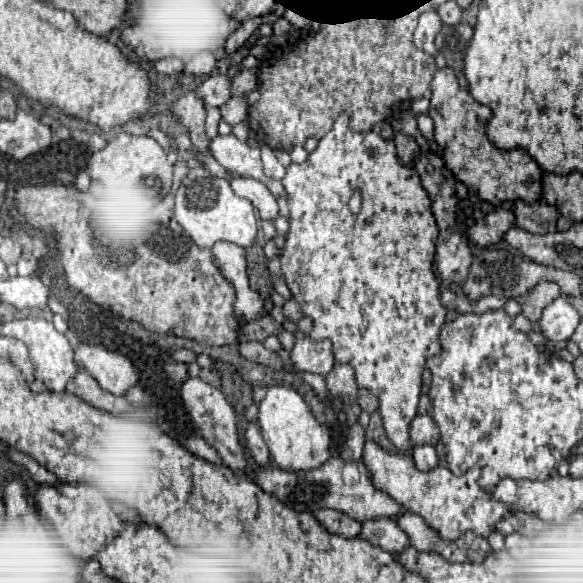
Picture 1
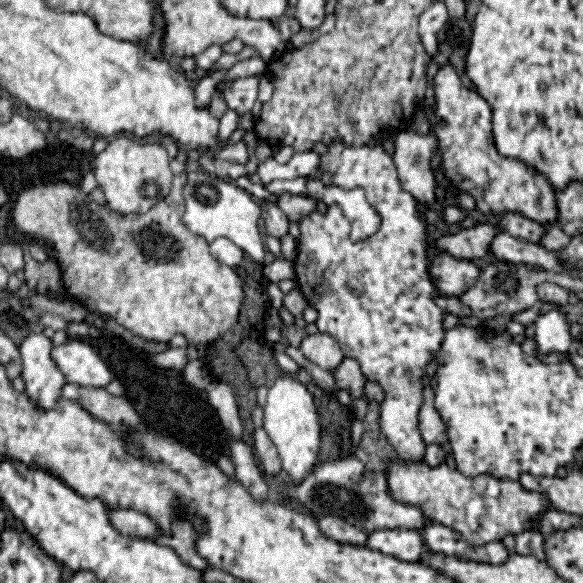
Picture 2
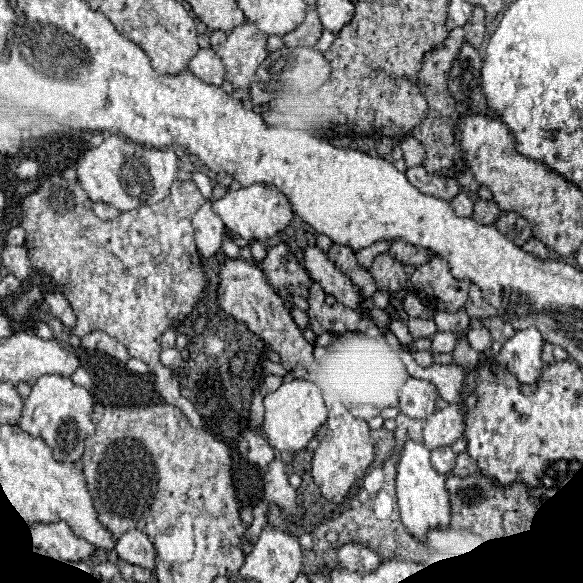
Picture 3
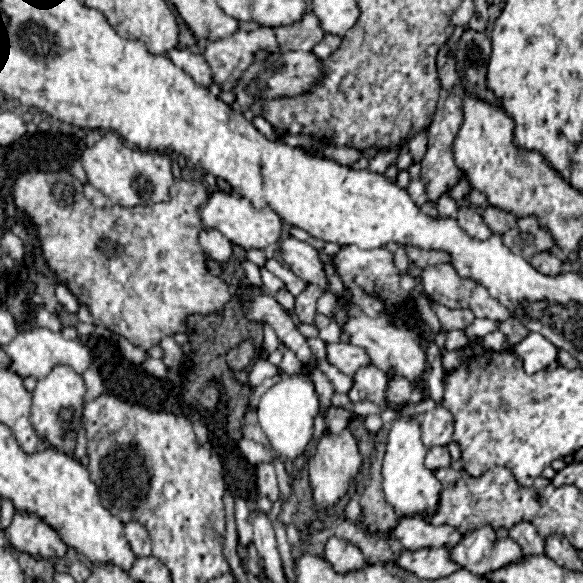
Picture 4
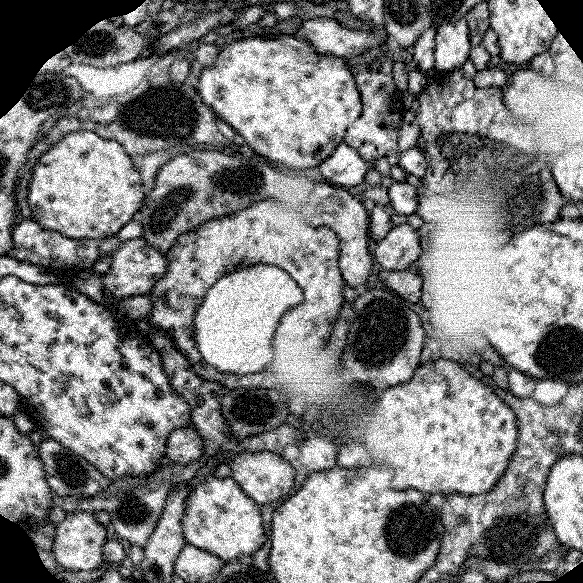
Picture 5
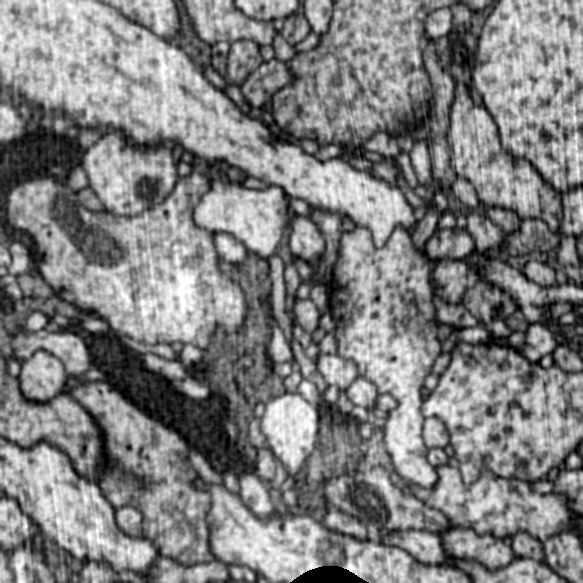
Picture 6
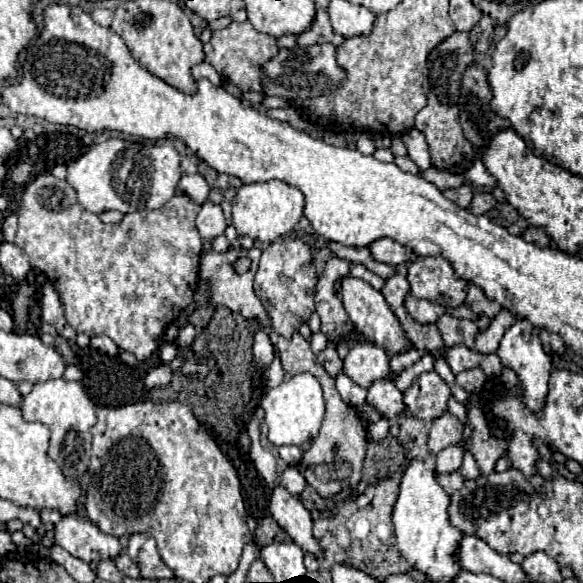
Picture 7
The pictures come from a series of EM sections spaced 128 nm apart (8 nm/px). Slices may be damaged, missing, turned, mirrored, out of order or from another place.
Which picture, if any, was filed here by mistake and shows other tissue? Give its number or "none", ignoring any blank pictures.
5

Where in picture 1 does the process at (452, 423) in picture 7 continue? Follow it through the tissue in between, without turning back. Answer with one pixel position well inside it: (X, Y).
(423, 431)

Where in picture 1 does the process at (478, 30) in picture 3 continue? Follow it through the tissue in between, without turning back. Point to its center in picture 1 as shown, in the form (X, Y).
(450, 12)

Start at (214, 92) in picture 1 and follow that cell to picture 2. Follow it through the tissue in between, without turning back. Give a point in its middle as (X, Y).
(241, 95)

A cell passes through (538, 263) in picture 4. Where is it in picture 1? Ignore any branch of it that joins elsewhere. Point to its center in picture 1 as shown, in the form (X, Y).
(544, 294)

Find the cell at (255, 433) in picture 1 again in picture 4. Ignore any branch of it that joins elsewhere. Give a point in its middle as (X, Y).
(268, 484)

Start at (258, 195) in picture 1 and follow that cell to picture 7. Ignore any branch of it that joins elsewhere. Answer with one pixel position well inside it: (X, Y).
(366, 307)

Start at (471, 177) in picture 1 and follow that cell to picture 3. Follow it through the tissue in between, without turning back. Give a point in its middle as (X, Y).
(562, 216)

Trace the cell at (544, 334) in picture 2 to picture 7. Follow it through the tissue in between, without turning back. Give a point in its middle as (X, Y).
(521, 349)

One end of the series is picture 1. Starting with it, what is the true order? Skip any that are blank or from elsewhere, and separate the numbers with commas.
1, 2, 6, 4, 3, 7

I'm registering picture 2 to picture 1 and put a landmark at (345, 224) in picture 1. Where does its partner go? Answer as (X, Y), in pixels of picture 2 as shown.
(341, 228)

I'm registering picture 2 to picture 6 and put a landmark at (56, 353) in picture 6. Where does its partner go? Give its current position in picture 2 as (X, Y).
(60, 367)

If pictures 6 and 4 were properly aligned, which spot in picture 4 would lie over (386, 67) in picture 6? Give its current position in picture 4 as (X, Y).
(402, 70)

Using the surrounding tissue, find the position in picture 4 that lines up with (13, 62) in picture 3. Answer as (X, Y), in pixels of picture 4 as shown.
(17, 61)

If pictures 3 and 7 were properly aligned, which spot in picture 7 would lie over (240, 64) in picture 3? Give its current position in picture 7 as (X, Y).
(235, 60)

